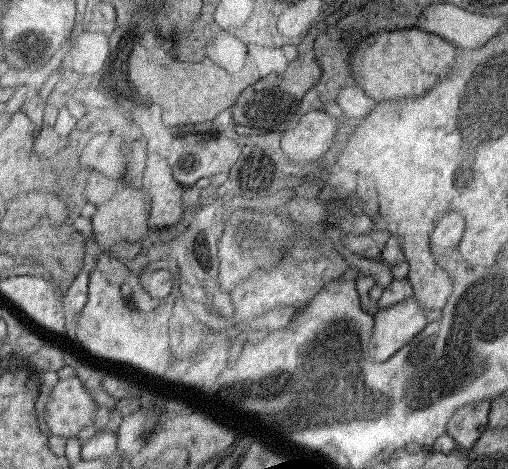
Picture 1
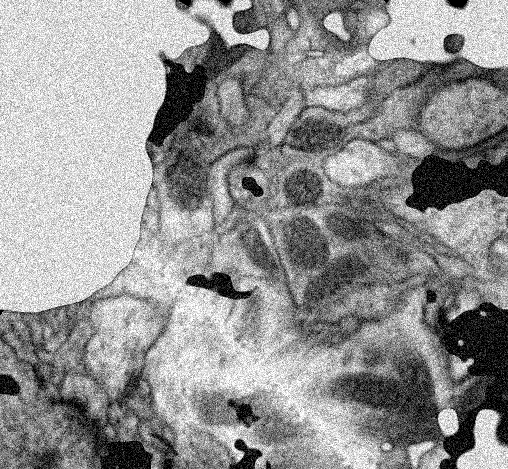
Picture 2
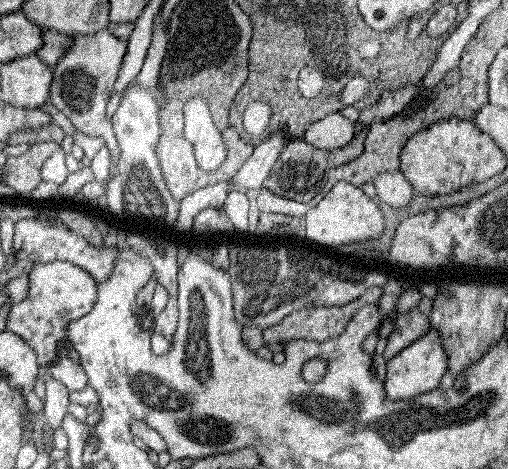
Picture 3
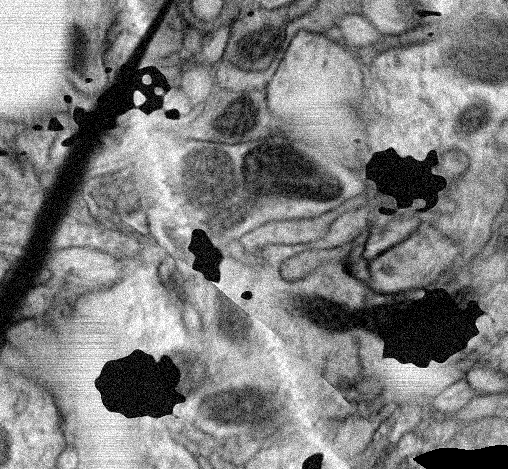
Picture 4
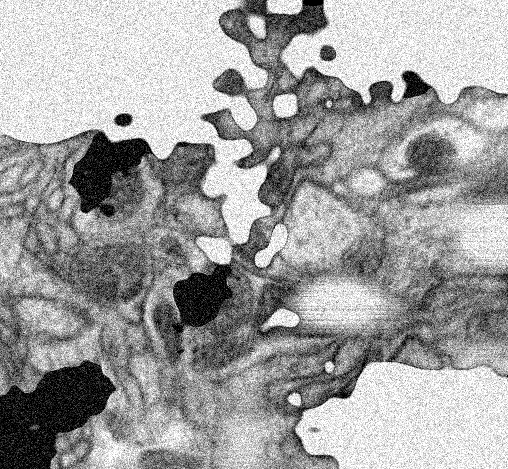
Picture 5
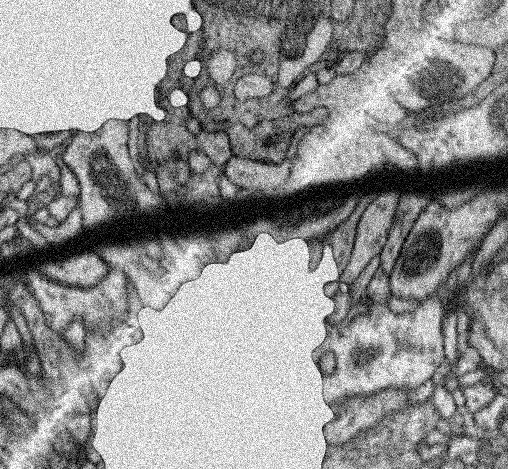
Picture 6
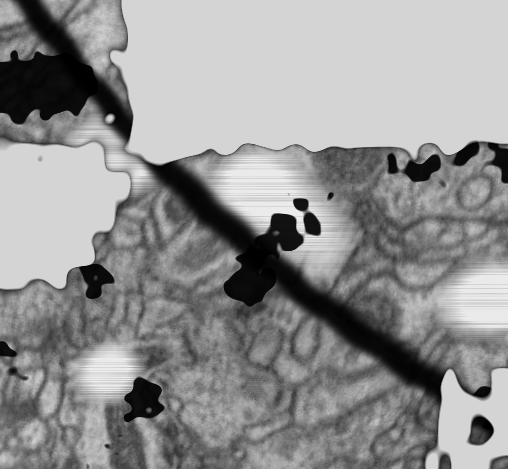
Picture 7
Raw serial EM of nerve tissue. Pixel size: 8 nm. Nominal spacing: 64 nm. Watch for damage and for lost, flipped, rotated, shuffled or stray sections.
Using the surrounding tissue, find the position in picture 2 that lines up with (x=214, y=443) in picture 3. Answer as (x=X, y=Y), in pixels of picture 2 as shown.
(x=278, y=439)

